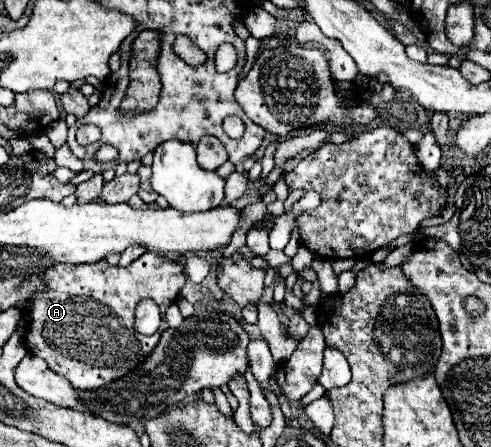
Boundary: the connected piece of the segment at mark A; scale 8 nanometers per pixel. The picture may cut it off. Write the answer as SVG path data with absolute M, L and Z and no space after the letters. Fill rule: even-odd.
M146 252L138 260L134 260L130 266L120 268L120 266L108 266L106 260L100 260L96 264L52 264L44 272L44 282L46 282L46 292L36 294L32 300L32 306L26 312L28 330L24 334L24 342L28 352L40 356L46 360L48 368L54 370L56 374L68 378L74 388L78 390L98 390L108 386L114 380L124 378L128 372L136 370L148 354L156 348L162 330L168 328L166 324L166 308L176 300L180 294L186 276L182 272L182 266L162 258L154 252ZM140 300L154 300L162 312L162 326L156 334L152 336L142 336L134 328L134 312L136 304Z

